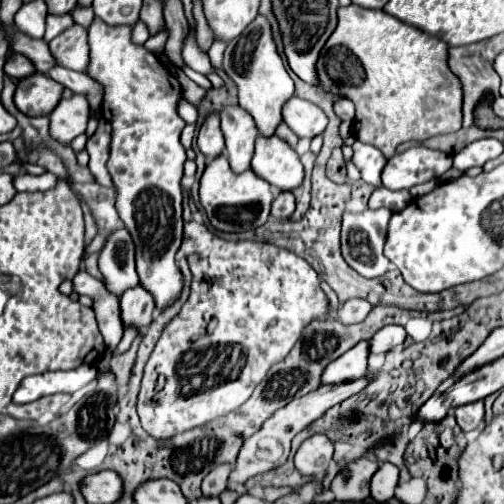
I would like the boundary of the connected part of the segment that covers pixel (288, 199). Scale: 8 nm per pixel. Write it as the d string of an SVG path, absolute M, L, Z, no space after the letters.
M279 193L273 201L273 207L271 207L271 215L275 219L289 219L295 211L295 197L293 193Z

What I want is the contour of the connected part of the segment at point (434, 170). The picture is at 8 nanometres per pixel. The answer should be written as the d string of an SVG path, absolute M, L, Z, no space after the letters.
M409 147L403 153L393 155L383 173L381 181L389 189L411 189L413 185L439 179L449 171L453 159L441 151L427 147Z

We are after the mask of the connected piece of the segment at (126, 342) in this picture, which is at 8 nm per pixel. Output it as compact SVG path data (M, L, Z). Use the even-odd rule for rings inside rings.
M127 327L127 329L124 330L124 334L120 343L113 351L113 355L121 354L127 351L130 348L134 339L137 337L137 335L138 333L137 331L135 331L135 329L133 329L132 327Z

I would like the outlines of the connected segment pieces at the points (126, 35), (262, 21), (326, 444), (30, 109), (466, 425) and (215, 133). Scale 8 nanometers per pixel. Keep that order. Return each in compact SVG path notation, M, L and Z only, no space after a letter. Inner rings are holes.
M95 19L87 31L81 25L73 25L67 31L63 31L59 37L55 37L49 43L49 47L57 65L75 71L87 69L85 73L103 87L103 103L101 103L103 117L113 127L111 153L109 153L111 157L107 161L107 167L117 189L117 211L135 243L135 263L137 263L139 281L143 289L147 289L153 295L155 307L165 311L181 297L181 289L183 289L183 273L175 263L175 253L179 251L181 237L183 237L179 181L183 177L183 163L187 159L185 149L179 143L179 135L185 127L185 121L177 113L179 101L185 99L183 89L179 81L171 77L171 73L155 53L147 51L143 45L133 45L131 27L127 25L111 27L105 25L101 19Z
M257 17L241 37L229 41L225 59L223 59L225 73L237 83L239 89L239 105L255 119L255 125L263 137L275 135L275 129L283 123L281 109L293 97L295 85L289 73L285 71L283 59L277 53L275 41L271 37L271 27L265 17Z
M313 435L295 453L295 467L309 477L323 477L333 457L333 441L325 435Z
M29 75L19 79L13 101L17 109L29 117L49 115L61 99L63 85L47 75Z
M475 401L475 403L469 403L469 405L461 405L455 409L455 417L457 417L457 423L459 427L469 433L473 429L479 429L483 425L483 401Z
M209 115L197 135L197 147L207 159L215 159L223 153L223 137L219 129L219 115Z

